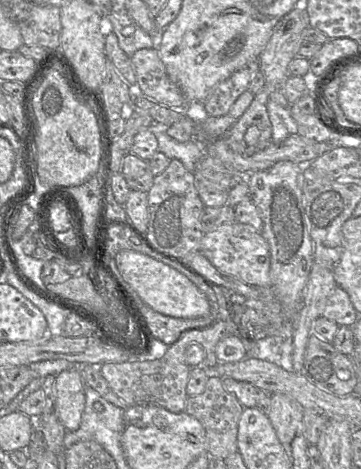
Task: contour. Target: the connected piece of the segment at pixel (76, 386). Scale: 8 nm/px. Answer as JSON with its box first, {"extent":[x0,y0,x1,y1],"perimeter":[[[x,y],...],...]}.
{"extent":[54,367,85,431],"perimeter":[[[78,367],[55,376],[56,398],[54,411],[66,431],[80,427],[85,407],[85,382]]]}

